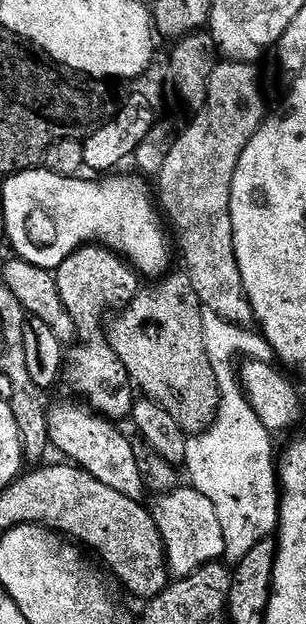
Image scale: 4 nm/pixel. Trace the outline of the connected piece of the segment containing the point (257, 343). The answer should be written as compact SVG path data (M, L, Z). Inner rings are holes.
M203 309L203 325L205 326L205 350L209 354L209 362L213 362L213 370L217 374L217 386L219 387L219 413L211 427L199 436L192 436L187 441L185 450L185 472L191 475L190 487L197 489L217 510L217 518L221 518L221 534L225 534L225 556L228 561L237 562L257 546L257 542L268 539L279 527L279 474L277 471L277 448L273 434L257 418L253 406L247 400L243 392L243 385L239 383L237 364L234 364L235 356L238 358L250 358L252 360L274 361L276 355L269 346L269 342L258 331L247 326L230 324L221 314L213 314L213 310Z

